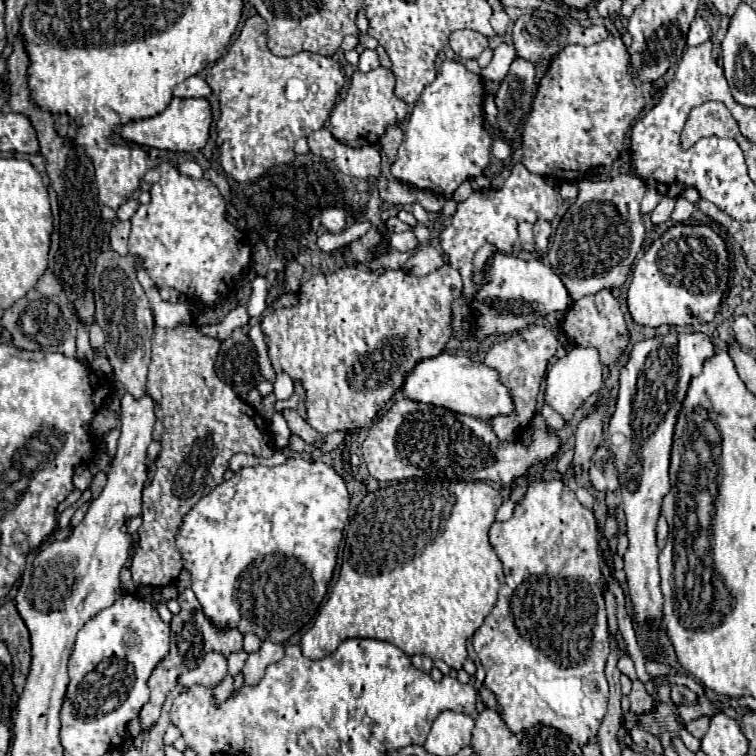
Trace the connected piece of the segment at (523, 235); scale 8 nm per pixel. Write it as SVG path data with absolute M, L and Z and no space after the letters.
M523 222L519 224L519 238L521 238L521 246L527 252L535 252L535 242L533 242L533 224Z

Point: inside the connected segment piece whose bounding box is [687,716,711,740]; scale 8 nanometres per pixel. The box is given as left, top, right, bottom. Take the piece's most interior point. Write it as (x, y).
(698, 727)

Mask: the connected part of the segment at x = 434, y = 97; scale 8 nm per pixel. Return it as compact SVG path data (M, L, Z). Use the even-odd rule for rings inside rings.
M445 60L441 64L441 70L431 82L419 100L413 106L411 118L405 126L405 140L399 146L399 156L397 162L391 166L391 174L409 186L421 188L421 190L431 190L443 198L451 198L453 192L465 182L475 176L483 174L483 168L489 164L491 158L491 146L493 140L489 138L485 130L485 120L483 120L483 80L477 74L471 74L459 60Z

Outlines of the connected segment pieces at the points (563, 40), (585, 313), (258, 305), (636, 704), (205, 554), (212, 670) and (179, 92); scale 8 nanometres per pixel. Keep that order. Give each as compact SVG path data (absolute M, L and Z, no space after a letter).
M529 10L529 12L525 12L523 16L519 16L517 22L513 24L511 42L513 42L513 46L515 46L519 58L525 58L527 62L533 62L533 64L537 66L541 60L551 58L553 54L557 54L557 52L559 52L561 48L565 48L567 44L593 44L593 42L599 42L599 40L603 40L603 38L607 38L607 36L609 36L609 32L605 30L603 24L583 28L583 26L577 26L577 24L569 22L567 18L557 18L557 16L551 14L551 12Z
M599 290L597 294L589 294L589 296L573 302L573 306L567 310L567 316L565 316L565 322L561 324L561 328L577 346L597 348L601 362L607 366L619 360L619 356L623 354L623 350L629 342L623 312L619 308L619 302L613 298L611 290Z
M255 276L255 280L251 282L251 298L247 302L247 314L249 318L259 318L263 314L263 310L267 308L265 298L267 298L267 282L265 276Z
M633 680L633 690L629 694L629 700L631 700L631 712L637 716L655 710L655 700L645 690L645 684L641 680Z
M289 458L285 464L281 466L251 466L251 468L243 468L239 472L233 474L231 480L221 482L219 486L215 486L205 498L201 498L183 518L177 536L175 536L175 544L177 550L183 558L183 566L189 570L191 580L193 580L193 592L201 604L203 614L213 622L213 626L217 626L219 630L229 630L229 628L237 628L241 634L257 634L261 640L269 640L269 642L287 642L295 632L303 630L305 626L311 624L311 620L315 618L319 604L323 602L325 594L327 594L327 586L333 578L333 570L337 564L337 550L339 544L343 540L343 528L345 522L349 520L349 494L345 488L343 478L325 462L309 462L303 458Z
M209 652L203 658L203 664L197 666L195 670L189 670L185 674L181 674L179 684L183 688L191 688L191 686L207 686L207 688L215 688L217 684L221 684L221 680L227 676L227 658L215 652Z
M191 76L175 88L173 96L179 96L179 98L209 98L211 86L201 76Z

